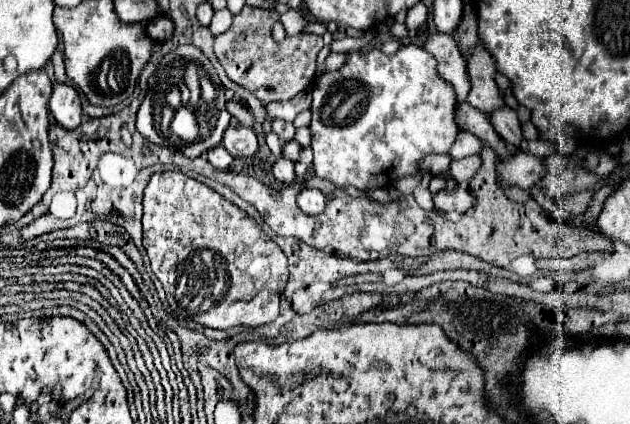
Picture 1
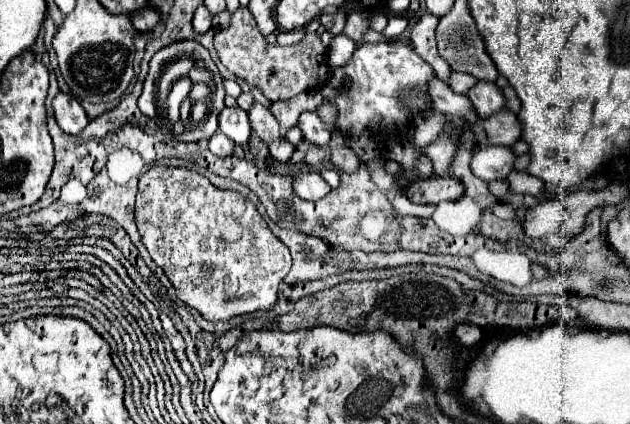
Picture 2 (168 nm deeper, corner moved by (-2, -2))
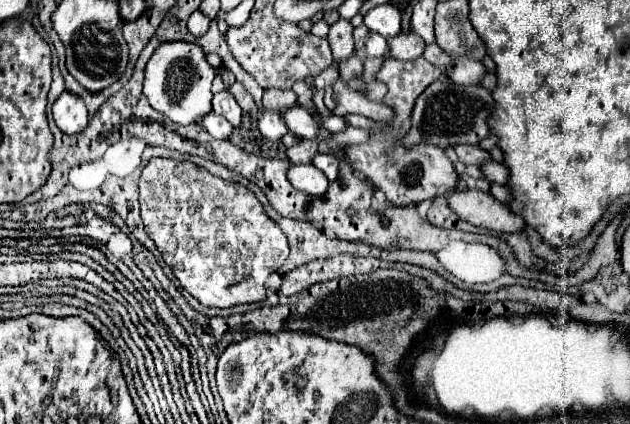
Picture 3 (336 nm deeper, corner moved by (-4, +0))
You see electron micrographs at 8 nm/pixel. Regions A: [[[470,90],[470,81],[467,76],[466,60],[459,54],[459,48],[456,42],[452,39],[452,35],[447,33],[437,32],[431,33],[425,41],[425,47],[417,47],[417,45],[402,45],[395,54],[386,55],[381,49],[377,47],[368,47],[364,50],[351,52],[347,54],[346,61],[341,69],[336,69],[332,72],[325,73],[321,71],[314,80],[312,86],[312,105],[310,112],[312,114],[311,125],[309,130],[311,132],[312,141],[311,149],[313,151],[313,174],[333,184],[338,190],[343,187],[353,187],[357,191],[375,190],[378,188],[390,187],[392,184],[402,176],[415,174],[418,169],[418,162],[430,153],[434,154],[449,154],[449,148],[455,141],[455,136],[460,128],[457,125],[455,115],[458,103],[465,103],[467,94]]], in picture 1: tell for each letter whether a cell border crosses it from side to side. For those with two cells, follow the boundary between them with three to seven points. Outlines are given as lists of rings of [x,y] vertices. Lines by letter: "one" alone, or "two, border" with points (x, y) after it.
A: two, border (424, 48), (435, 62), (437, 75), (453, 89), (457, 103)

